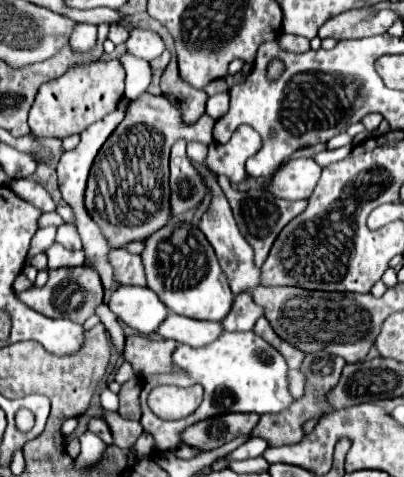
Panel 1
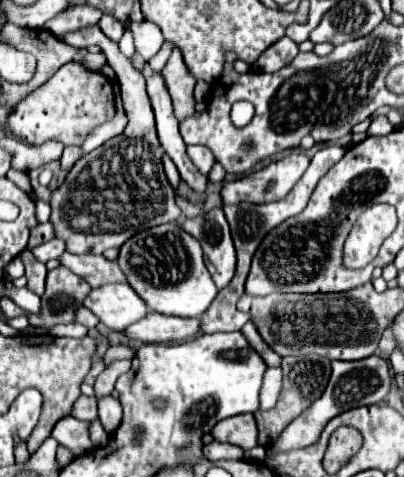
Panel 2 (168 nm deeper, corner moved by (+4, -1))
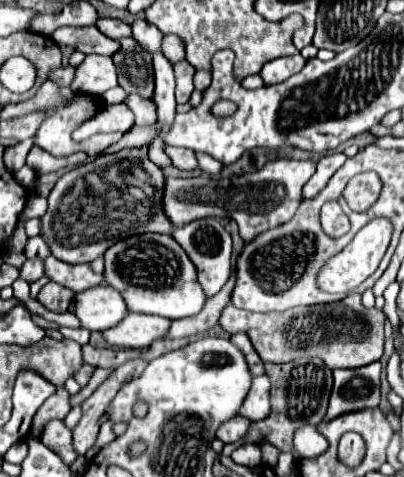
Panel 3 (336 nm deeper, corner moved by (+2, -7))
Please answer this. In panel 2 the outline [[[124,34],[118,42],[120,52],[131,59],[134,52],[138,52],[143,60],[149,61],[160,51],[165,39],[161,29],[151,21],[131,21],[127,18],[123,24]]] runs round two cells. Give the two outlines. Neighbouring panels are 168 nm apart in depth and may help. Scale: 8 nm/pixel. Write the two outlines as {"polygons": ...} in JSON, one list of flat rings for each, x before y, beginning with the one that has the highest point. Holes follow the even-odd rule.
{"polygons":[[[130,18,125,20,123,24,124,34,120,39,120,42,118,42,120,52,122,52,122,54,126,56,128,60,132,58,132,54,135,52,133,33,132,30,129,29,130,22]],[[131,21,129,29,133,33,135,52,138,52,145,61,154,58,165,43,161,29,151,21]]]}

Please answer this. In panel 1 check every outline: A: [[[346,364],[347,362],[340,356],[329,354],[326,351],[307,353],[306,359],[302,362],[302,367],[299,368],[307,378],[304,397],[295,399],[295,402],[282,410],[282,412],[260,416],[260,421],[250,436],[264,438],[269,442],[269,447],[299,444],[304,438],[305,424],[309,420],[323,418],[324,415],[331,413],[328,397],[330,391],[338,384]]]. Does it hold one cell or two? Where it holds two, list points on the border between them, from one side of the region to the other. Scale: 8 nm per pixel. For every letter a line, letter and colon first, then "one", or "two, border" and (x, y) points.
A: one

